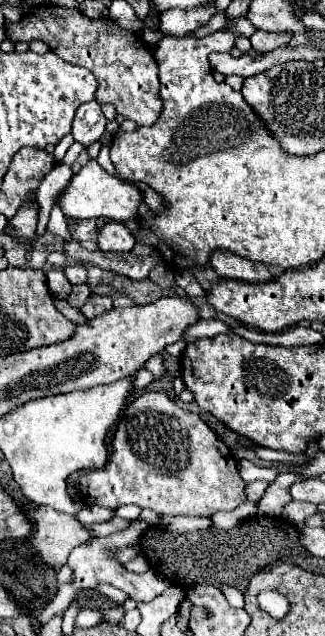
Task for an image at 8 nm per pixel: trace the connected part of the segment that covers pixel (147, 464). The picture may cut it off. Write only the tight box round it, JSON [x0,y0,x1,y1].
[80,391,244,515]

